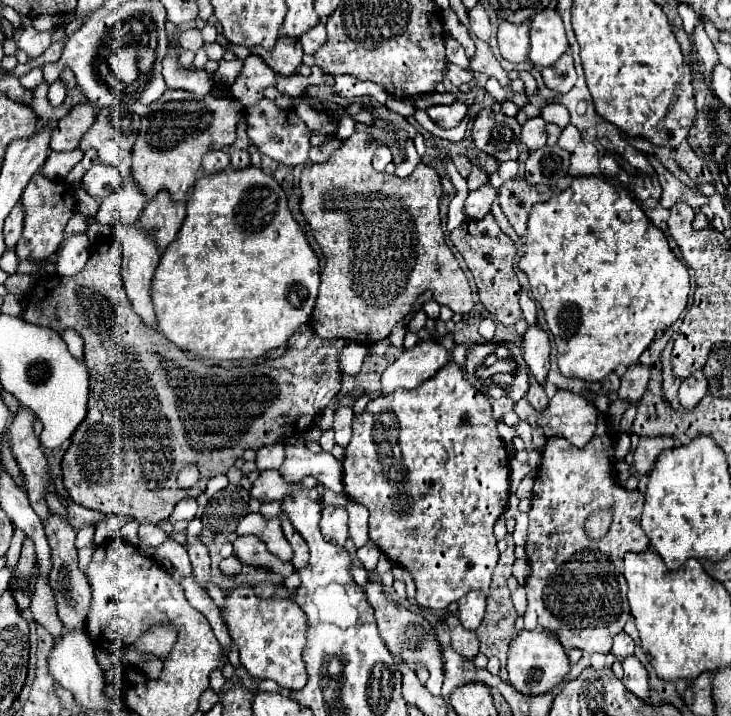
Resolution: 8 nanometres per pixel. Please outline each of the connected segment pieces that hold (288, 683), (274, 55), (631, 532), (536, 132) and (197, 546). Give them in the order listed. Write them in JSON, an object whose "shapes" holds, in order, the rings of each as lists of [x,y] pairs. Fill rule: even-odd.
{"shapes":[[[[242,583],[240,587],[224,595],[224,607],[220,611],[220,619],[228,627],[228,633],[238,647],[240,663],[248,669],[252,677],[272,679],[280,687],[294,691],[304,689],[308,681],[304,665],[308,619],[290,597],[258,599],[254,595],[254,587]]],[[[280,37],[272,51],[262,49],[262,59],[270,65],[272,71],[282,75],[292,75],[302,63],[302,45],[294,37]]],[[[598,413],[598,427],[594,439],[586,447],[574,447],[570,441],[560,437],[548,437],[542,451],[542,463],[536,473],[532,491],[532,509],[528,513],[528,541],[526,555],[530,565],[530,577],[526,581],[528,609],[524,613],[524,629],[546,629],[558,635],[560,643],[570,649],[578,647],[588,653],[610,653],[612,639],[618,635],[626,621],[630,619],[630,607],[626,599],[626,579],[624,579],[624,553],[646,551],[648,537],[640,527],[640,515],[644,505],[644,495],[640,491],[630,491],[620,485],[614,475],[614,441],[616,437],[608,433],[608,419]],[[602,509],[612,509],[612,523],[604,541],[590,539],[584,533],[584,523],[592,513]]],[[[542,117],[526,119],[526,123],[522,125],[522,135],[520,135],[522,145],[526,145],[530,151],[544,147],[546,145],[546,129],[544,129],[544,125],[546,125],[546,121]]],[[[192,519],[188,529],[186,529],[186,551],[190,557],[190,563],[194,567],[194,575],[200,581],[200,585],[206,587],[206,581],[210,577],[210,557],[208,557],[208,549],[204,543],[200,543],[200,531],[202,531],[202,523],[200,519]]]]}

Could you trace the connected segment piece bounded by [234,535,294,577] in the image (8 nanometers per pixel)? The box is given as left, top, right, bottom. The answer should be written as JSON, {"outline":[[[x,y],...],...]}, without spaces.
{"outline":[[[240,535],[234,541],[234,555],[238,555],[246,563],[264,565],[264,567],[268,567],[268,569],[272,569],[284,577],[294,571],[292,563],[284,563],[278,557],[274,557],[272,553],[268,553],[266,543],[256,535]]]}

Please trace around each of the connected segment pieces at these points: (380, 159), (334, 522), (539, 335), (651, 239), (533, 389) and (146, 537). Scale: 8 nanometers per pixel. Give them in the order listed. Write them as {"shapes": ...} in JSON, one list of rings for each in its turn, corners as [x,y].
{"shapes":[[[[378,145],[373,158],[373,167],[377,171],[384,171],[386,166],[393,161],[392,153],[386,145]]],[[[322,507],[320,517],[320,531],[322,537],[334,545],[344,545],[348,537],[348,513],[344,507]]],[[[534,323],[528,325],[524,337],[522,337],[522,351],[524,351],[524,361],[530,369],[530,373],[544,383],[550,367],[550,341],[546,331]]],[[[582,175],[574,177],[574,181],[558,195],[550,197],[544,203],[536,203],[534,211],[530,213],[528,219],[528,233],[526,233],[526,243],[524,243],[524,255],[520,259],[520,269],[528,275],[530,279],[530,289],[534,299],[542,305],[548,321],[548,329],[554,337],[556,343],[556,361],[566,377],[578,377],[584,381],[600,381],[604,379],[610,371],[614,371],[618,365],[634,365],[638,363],[638,357],[642,355],[644,349],[650,347],[654,335],[658,331],[666,331],[684,311],[688,293],[690,293],[690,281],[688,281],[688,271],[686,267],[678,261],[678,257],[670,251],[668,239],[664,233],[652,225],[652,221],[646,217],[644,209],[630,197],[630,193],[624,187],[614,187],[610,181],[606,181],[602,175]]],[[[534,377],[530,379],[530,389],[526,393],[526,399],[532,403],[532,407],[538,407],[538,409],[542,409],[548,403],[548,397],[546,397],[544,387]]],[[[140,525],[140,529],[138,529],[138,543],[142,547],[156,547],[156,545],[164,543],[166,537],[168,535],[156,525]]]]}

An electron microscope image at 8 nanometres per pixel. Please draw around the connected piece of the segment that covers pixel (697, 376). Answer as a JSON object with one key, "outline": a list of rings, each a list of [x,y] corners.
{"outline":[[[698,369],[694,375],[682,379],[678,397],[684,407],[694,407],[706,395],[706,391],[708,391],[708,379],[706,379],[704,371]]]}

